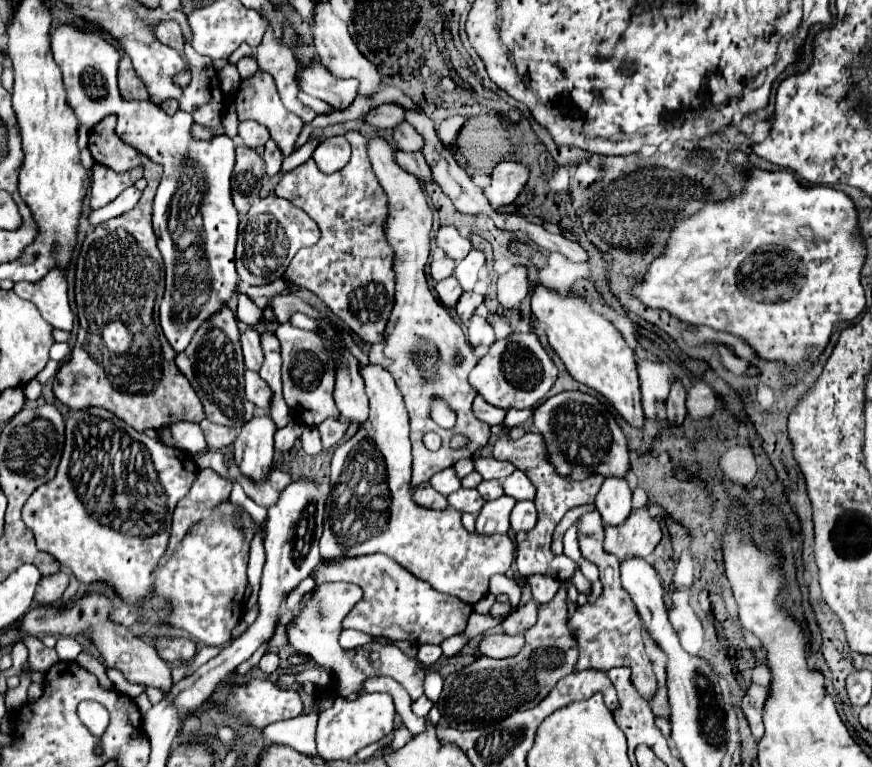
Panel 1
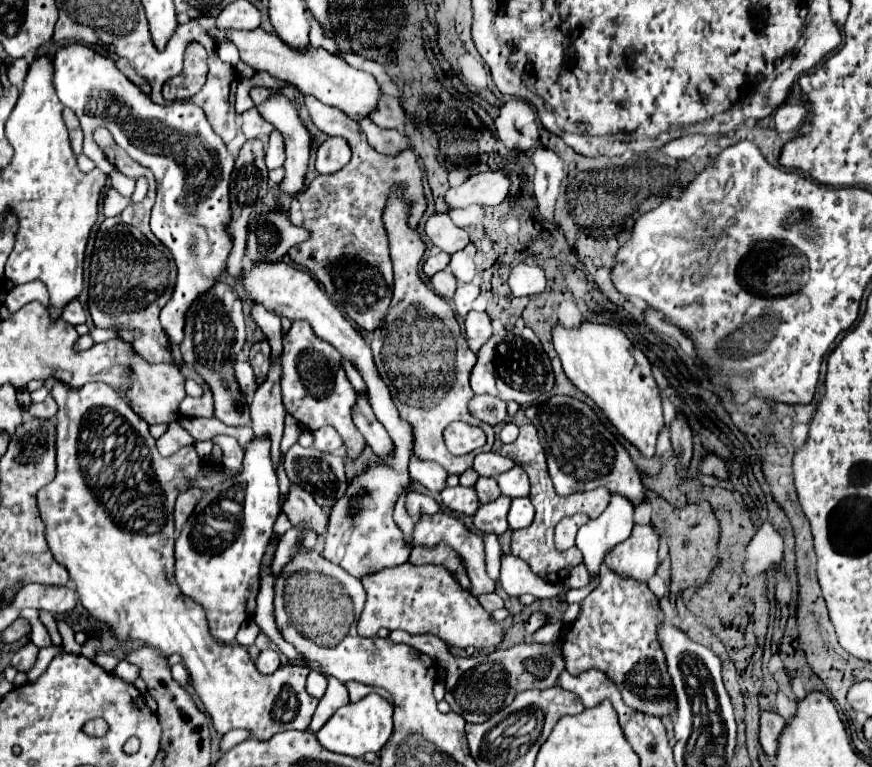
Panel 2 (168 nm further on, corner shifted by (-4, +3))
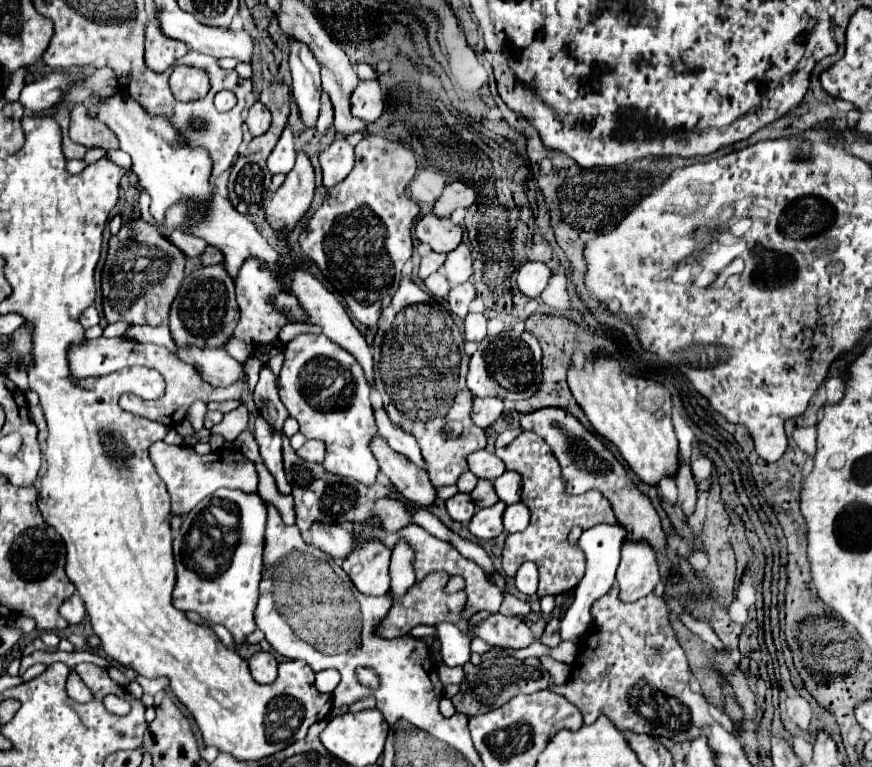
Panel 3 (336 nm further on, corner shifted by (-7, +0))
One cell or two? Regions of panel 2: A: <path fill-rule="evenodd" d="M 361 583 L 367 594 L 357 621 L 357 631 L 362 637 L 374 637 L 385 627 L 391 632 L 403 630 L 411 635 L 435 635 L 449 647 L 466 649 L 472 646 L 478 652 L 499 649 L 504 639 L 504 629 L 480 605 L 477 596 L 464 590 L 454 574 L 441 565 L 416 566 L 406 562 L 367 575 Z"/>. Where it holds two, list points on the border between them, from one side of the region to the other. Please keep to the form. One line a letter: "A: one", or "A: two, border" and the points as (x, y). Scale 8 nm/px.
A: one

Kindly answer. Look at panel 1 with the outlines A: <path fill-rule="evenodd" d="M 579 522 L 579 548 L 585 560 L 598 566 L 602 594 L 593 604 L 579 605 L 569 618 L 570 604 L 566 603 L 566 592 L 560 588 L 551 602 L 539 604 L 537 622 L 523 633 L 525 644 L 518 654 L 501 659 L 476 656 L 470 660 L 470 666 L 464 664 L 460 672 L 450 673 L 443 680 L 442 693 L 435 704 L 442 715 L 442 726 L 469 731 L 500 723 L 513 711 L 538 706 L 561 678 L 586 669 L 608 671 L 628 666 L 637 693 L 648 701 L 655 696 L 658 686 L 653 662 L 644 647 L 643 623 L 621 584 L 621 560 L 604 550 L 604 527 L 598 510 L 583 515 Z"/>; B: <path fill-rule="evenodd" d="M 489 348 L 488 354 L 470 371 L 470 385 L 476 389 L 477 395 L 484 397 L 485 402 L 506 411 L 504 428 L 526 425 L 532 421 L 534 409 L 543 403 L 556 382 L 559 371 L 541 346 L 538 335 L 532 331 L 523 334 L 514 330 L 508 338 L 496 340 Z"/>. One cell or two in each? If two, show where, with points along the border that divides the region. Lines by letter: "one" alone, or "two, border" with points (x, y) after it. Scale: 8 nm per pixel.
A: two, border (569, 618), (567, 624), (576, 640), (578, 651), (575, 670)
B: two, border (533, 409), (510, 408), (506, 411)

